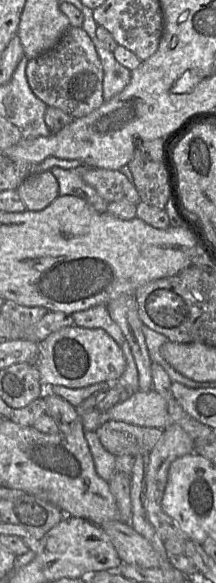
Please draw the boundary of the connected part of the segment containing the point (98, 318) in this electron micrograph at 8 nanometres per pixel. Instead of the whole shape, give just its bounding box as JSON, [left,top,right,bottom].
[72,305,133,364]

